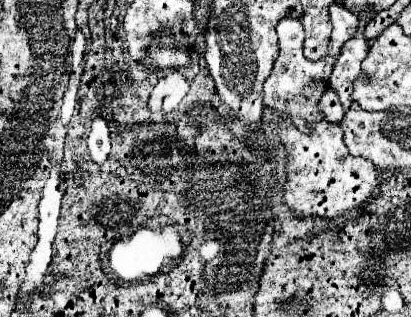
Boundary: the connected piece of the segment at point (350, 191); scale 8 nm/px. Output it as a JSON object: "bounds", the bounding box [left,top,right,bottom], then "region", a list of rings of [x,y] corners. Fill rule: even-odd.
{"bounds":[274,112,378,220],"region":[[[282,112],[282,118],[278,118],[276,122],[274,132],[286,150],[284,204],[288,206],[288,210],[298,218],[318,216],[332,220],[366,204],[374,188],[378,186],[376,166],[366,158],[354,157],[348,153],[338,124],[318,120],[308,124],[308,130],[308,134],[298,130],[286,112]]]}

